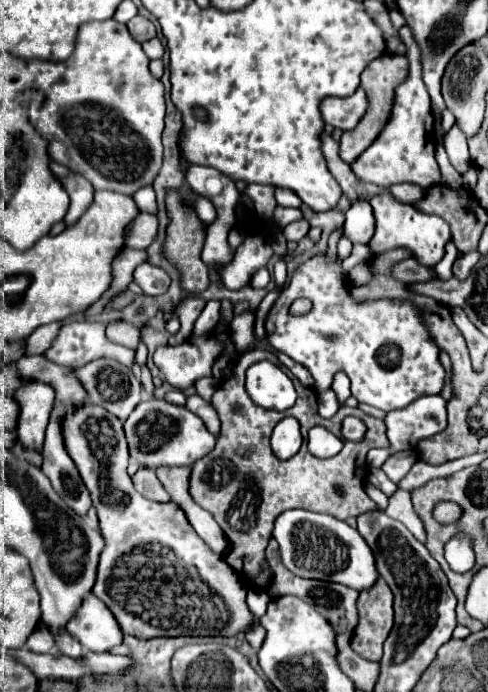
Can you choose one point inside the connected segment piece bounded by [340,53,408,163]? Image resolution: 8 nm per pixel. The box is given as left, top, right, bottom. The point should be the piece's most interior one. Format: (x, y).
(383, 75)

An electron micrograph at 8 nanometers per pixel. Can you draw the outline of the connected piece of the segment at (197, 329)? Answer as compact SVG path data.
M210 299L210 301L206 303L204 311L200 313L200 317L198 317L198 321L196 321L196 325L194 325L194 335L196 335L196 333L198 333L198 335L202 335L202 333L212 331L212 329L214 329L214 325L218 323L218 319L220 319L220 301Z

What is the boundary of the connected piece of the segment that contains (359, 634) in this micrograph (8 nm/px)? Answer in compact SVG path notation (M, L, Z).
M380 579L372 589L360 593L358 611L360 623L354 631L352 649L368 661L380 661L382 645L394 625L392 591L384 579Z

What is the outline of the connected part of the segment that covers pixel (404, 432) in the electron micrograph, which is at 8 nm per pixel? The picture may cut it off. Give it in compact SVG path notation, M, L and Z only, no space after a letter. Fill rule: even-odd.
M424 395L416 401L412 401L412 405L400 409L400 411L390 411L384 417L386 423L386 435L390 441L390 447L373 448L367 454L367 463L372 467L380 468L388 459L388 453L398 453L398 451L406 451L406 449L414 449L418 445L420 439L432 437L436 433L442 433L448 425L448 415L446 415L446 401L440 395Z

